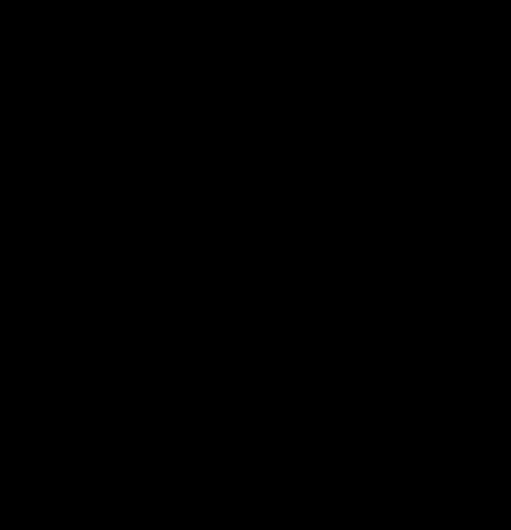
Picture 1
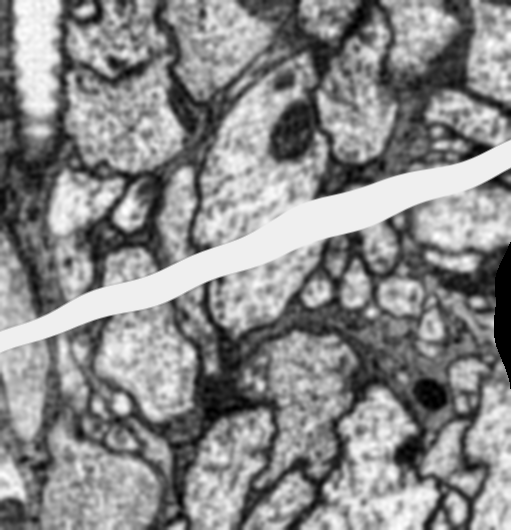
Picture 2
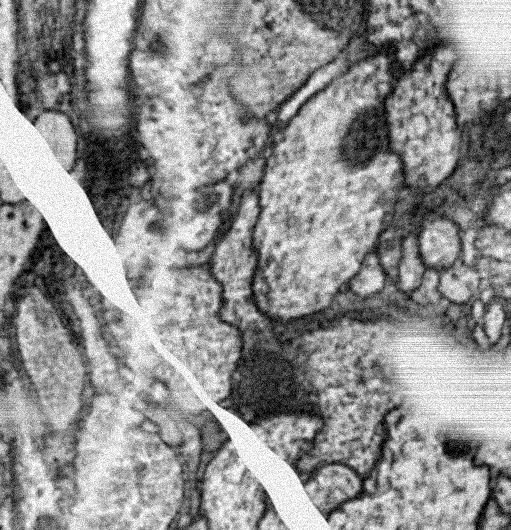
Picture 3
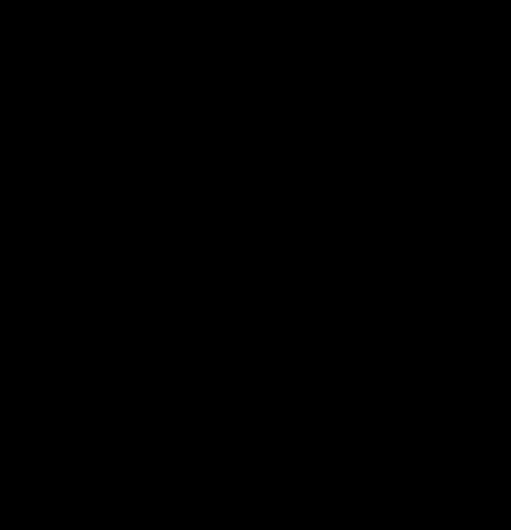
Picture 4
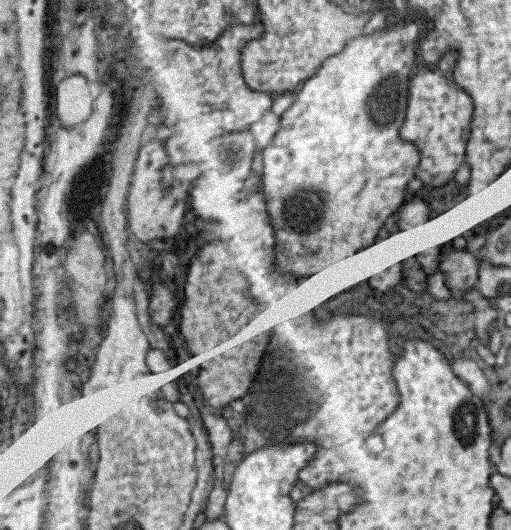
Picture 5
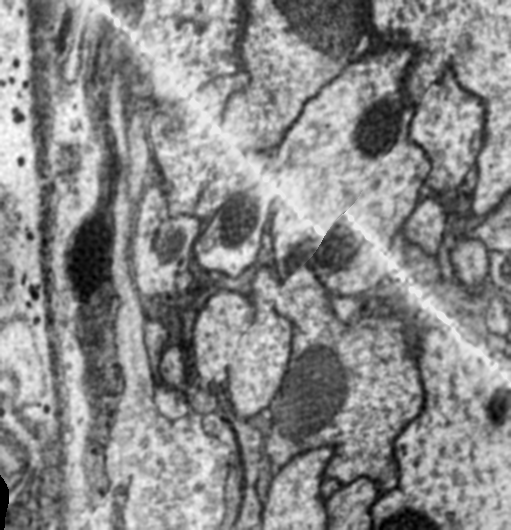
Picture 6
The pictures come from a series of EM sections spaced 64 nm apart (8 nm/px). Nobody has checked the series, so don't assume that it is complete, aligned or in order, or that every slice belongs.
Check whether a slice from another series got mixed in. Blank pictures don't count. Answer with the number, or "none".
none

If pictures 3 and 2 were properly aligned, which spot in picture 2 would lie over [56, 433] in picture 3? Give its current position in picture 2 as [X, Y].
[22, 419]

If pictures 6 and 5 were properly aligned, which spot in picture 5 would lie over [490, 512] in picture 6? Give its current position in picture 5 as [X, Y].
[451, 518]

